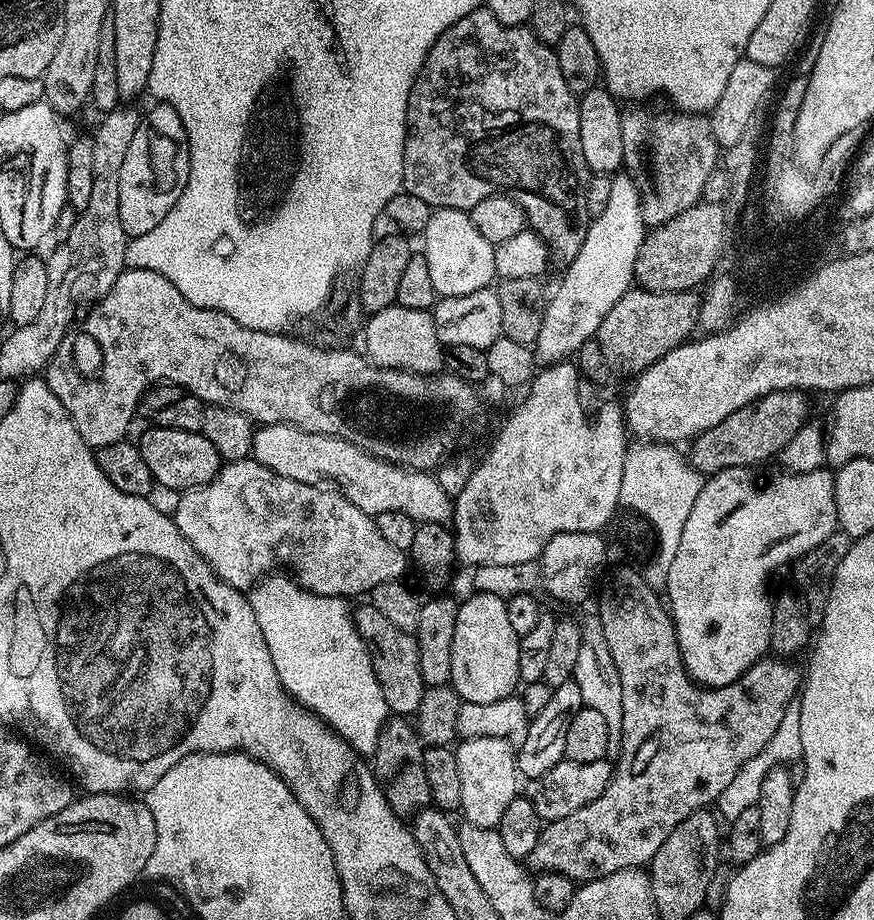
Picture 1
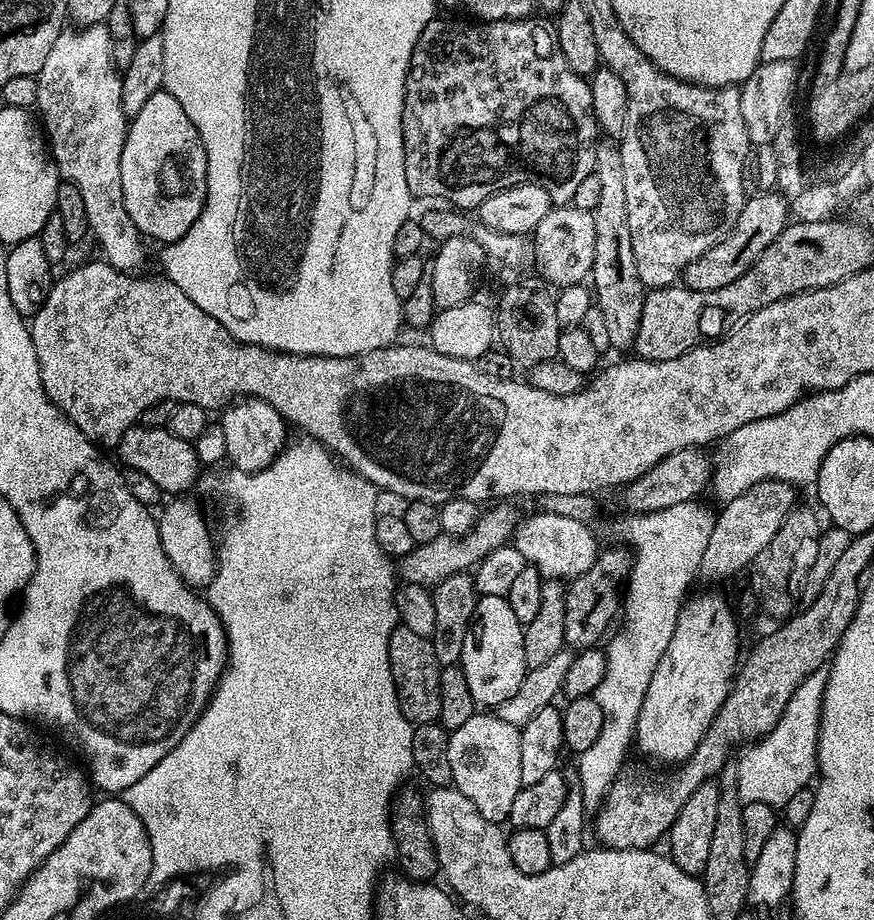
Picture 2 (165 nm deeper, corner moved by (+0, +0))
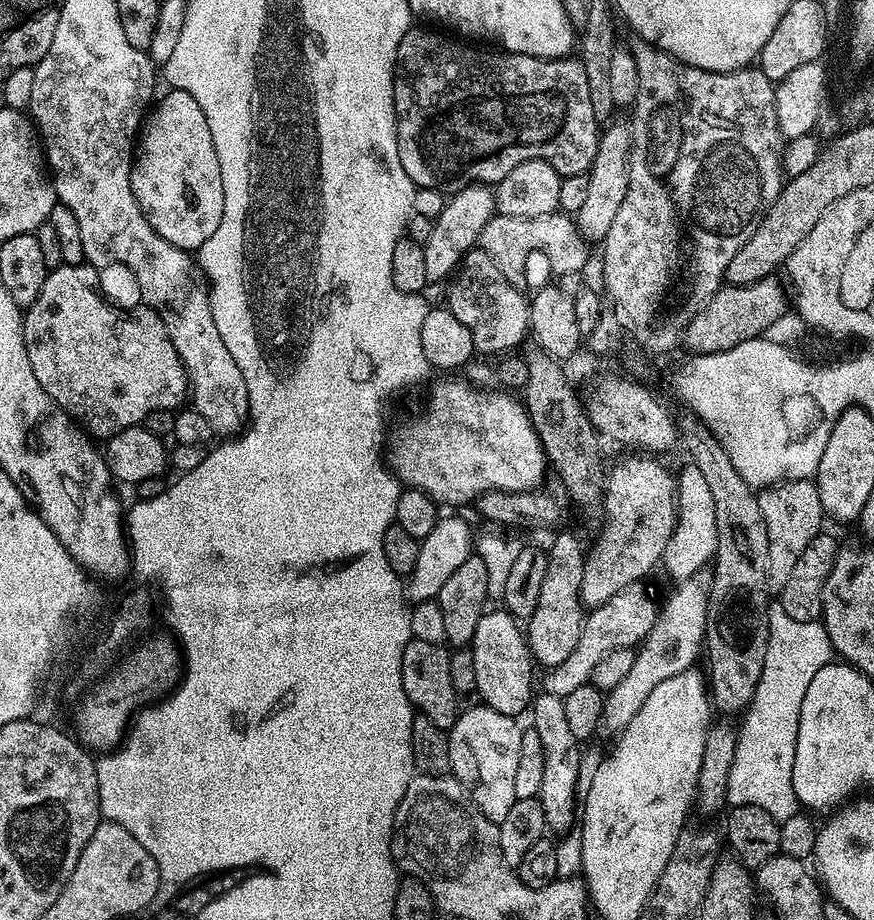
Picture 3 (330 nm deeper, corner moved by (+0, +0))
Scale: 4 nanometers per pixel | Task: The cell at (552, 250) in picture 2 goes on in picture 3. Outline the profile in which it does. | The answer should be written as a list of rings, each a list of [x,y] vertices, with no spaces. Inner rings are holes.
[[[609,123],[608,129],[600,132],[600,144],[596,148],[596,157],[586,175],[586,202],[582,210],[574,214],[576,228],[589,241],[603,241],[604,235],[610,230],[610,222],[614,222],[618,214],[618,206],[622,206],[622,198],[626,198],[628,189],[628,153],[632,150],[632,129],[627,123]]]

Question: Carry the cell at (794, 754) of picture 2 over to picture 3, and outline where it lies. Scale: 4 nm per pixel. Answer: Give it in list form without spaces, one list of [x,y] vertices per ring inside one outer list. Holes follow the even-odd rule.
[[[769,603],[766,662],[754,698],[743,713],[744,721],[738,724],[734,766],[730,766],[728,779],[729,805],[762,806],[762,810],[778,822],[798,812],[792,775],[802,698],[806,698],[814,674],[833,660],[834,649],[820,620],[798,622],[798,618],[790,618],[779,603]]]

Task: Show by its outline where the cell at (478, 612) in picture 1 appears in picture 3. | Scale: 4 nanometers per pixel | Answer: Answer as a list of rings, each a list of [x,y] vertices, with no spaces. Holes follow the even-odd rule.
[[[506,610],[500,612],[485,611],[478,622],[478,630],[474,630],[474,638],[470,651],[474,658],[474,674],[478,677],[476,691],[483,707],[498,710],[498,714],[506,714],[517,718],[529,711],[534,699],[532,692],[532,668],[534,661],[532,651],[528,649],[527,635],[515,616]]]

